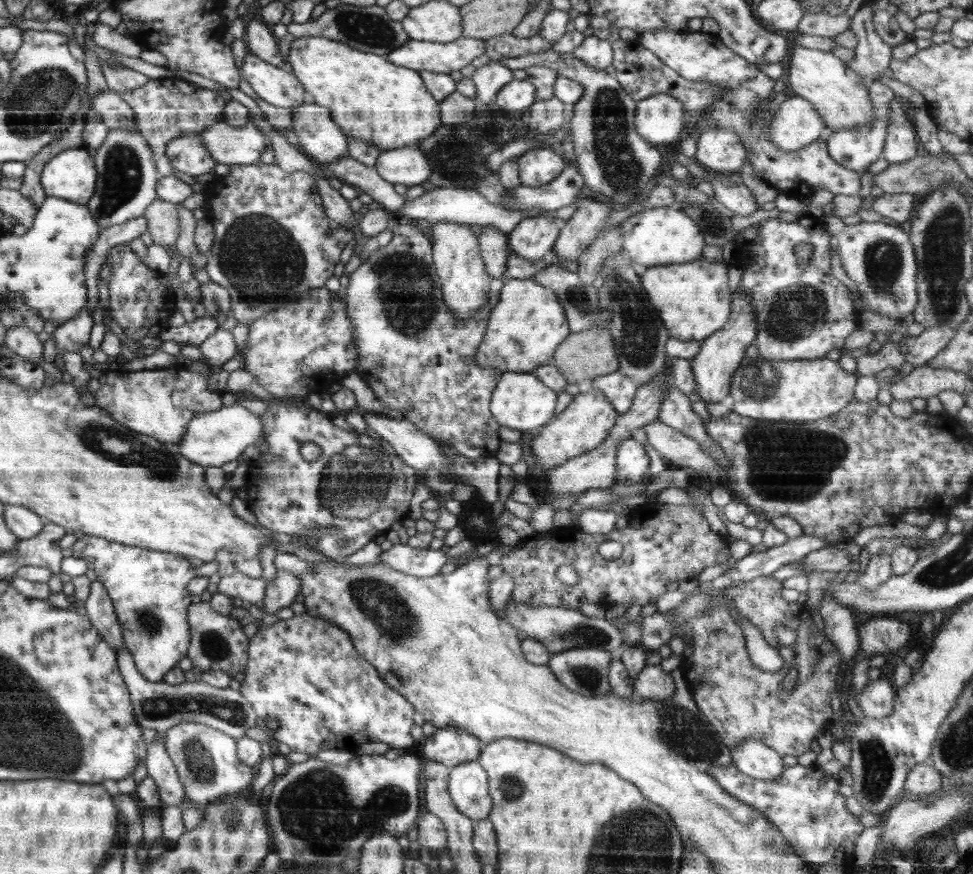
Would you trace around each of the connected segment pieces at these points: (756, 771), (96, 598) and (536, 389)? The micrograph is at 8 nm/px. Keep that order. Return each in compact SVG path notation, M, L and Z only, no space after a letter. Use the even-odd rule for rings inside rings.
M752 737L740 741L731 758L739 772L754 779L775 780L786 768L779 753Z
M100 580L91 582L90 594L83 602L83 606L92 624L111 645L111 648L115 652L118 652L120 648L125 648L124 637L122 637L123 628L118 622L113 602Z
M503 372L491 396L490 411L502 426L514 430L534 431L541 428L555 416L558 393L548 388L535 374L524 372Z

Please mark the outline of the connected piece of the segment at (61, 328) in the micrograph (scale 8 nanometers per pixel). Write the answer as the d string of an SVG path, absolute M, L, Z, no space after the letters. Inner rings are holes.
M84 308L75 319L58 325L54 334L57 350L79 352L89 345L90 335L94 332L94 320L88 309Z

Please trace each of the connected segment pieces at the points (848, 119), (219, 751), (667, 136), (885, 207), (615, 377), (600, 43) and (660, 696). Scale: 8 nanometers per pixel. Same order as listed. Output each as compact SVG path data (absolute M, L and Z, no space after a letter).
M796 46L790 52L788 83L794 95L812 102L816 112L824 120L825 126L832 129L853 129L874 121L877 118L875 103L868 92L868 82L862 81L848 68L847 63L832 54L812 48Z
M181 722L164 732L165 748L171 757L176 773L182 782L187 804L205 808L224 795L237 795L251 789L254 781L251 767L241 764L237 758L237 740L230 735L202 723Z
M655 94L637 103L634 128L651 144L668 144L686 133L686 110L678 99Z
M890 194L877 197L870 203L875 216L885 216L891 218L894 222L906 222L910 216L910 212L916 208L919 198L911 194Z
M619 371L596 377L589 382L588 386L605 394L619 416L630 409L631 401L639 387L632 378L620 374Z
M595 34L585 37L572 54L594 71L606 71L613 61L612 39L600 39Z
M646 663L633 680L634 694L658 701L670 699L670 695L674 693L674 687L676 687L674 678L660 665Z

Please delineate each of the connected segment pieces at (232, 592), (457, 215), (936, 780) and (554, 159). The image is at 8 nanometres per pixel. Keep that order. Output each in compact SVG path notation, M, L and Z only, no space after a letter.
M234 571L230 576L220 578L217 592L232 598L240 598L245 605L255 603L261 605L266 590L266 583L261 577L251 577Z
M456 186L452 188L434 188L413 200L406 200L397 215L402 220L424 219L430 223L448 221L467 225L492 224L505 233L512 232L512 229L516 228L516 225L522 220L522 215L519 215L518 212L490 204L484 198L484 194L476 190L476 188L456 188Z
M930 762L910 770L904 784L904 796L934 796L941 793L942 778Z
M532 148L530 152L524 152L516 158L519 166L521 184L538 188L554 180L564 170L563 158L554 150L544 148Z

